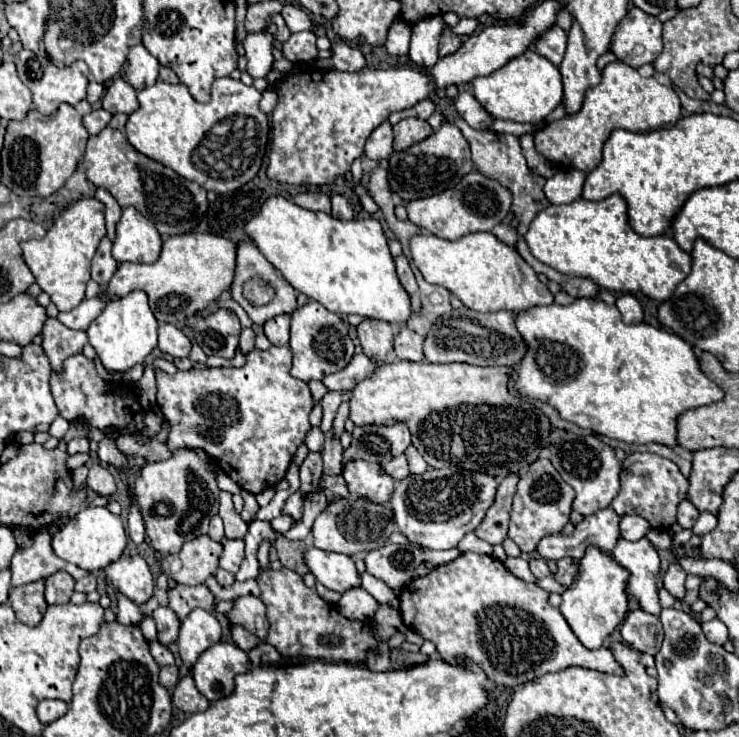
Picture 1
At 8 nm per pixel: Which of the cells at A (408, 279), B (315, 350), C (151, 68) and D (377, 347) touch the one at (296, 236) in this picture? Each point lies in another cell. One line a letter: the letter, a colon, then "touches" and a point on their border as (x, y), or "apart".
A: touches (400, 281)
B: touches (326, 307)
C: apart
D: touches (381, 319)

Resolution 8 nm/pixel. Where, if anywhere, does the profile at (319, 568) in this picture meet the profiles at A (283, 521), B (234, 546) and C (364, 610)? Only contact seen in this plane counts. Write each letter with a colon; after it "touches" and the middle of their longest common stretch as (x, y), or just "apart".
A: apart
B: apart
C: touches (350, 589)

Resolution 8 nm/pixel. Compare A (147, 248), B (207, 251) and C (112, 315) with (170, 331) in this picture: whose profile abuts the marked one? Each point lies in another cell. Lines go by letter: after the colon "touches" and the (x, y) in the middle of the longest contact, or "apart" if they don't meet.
A: apart
B: touches (169, 323)
C: touches (157, 333)

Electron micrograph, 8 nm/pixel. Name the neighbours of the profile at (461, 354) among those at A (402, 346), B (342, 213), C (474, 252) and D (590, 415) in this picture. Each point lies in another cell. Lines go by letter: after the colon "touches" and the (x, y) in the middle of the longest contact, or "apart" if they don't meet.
A: touches (422, 349)
B: apart
C: touches (489, 311)
D: touches (523, 339)

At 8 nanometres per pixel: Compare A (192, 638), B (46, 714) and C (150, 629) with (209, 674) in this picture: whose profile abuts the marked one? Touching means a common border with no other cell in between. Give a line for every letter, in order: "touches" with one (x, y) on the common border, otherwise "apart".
A: touches (202, 653)
B: apart
C: apart

